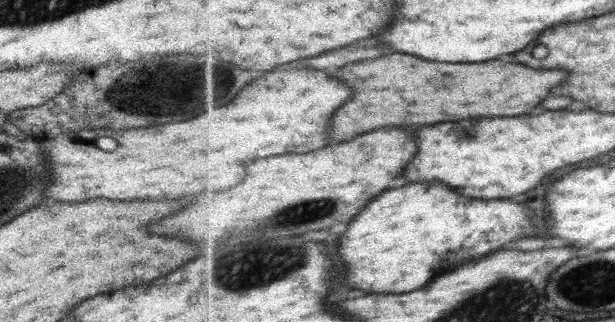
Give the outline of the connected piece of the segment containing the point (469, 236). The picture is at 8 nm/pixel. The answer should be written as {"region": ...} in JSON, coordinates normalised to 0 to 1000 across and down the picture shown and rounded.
{"region":[[[680,565],[624,596],[602,640],[595,640],[559,727],[553,795],[566,826],[563,882],[595,907],[657,913],[689,894],[712,857],[712,845],[732,839],[735,826],[748,826],[764,807],[780,807],[797,783],[823,770],[829,752],[839,758],[865,733],[875,733],[875,702],[868,689],[868,658],[852,634],[829,621],[758,615],[719,565]]]}

